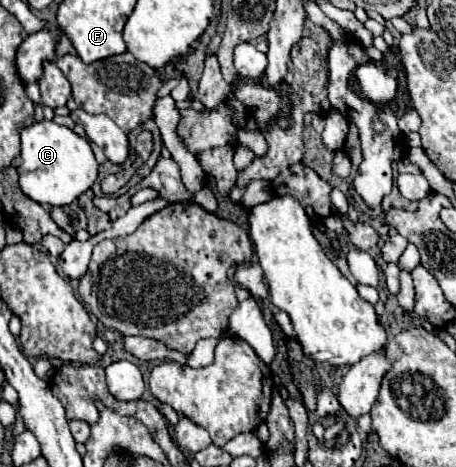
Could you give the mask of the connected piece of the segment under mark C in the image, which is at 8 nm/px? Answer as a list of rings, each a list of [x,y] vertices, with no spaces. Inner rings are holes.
[[[34,122],[22,130],[22,154],[18,174],[22,192],[38,202],[50,206],[72,204],[80,194],[92,188],[98,178],[98,162],[86,138],[80,138],[66,126],[56,122]]]

